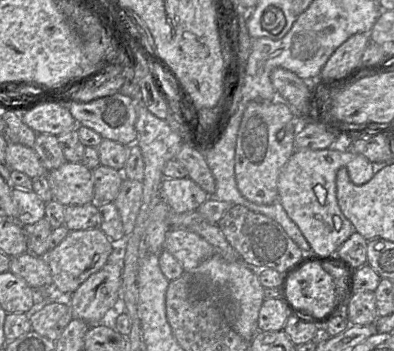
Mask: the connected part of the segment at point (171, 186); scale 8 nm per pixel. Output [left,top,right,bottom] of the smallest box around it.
[160,177,210,213]

